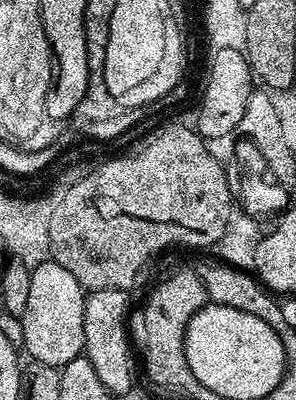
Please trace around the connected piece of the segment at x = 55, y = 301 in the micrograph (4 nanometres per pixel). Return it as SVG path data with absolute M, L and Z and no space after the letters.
M47 259L43 264L30 269L31 281L29 287L29 300L25 305L24 314L21 317L24 328L24 342L22 347L27 350L28 357L42 364L48 364L57 369L62 369L64 364L73 362L73 358L83 355L83 343L85 342L85 289L65 270L65 266Z

